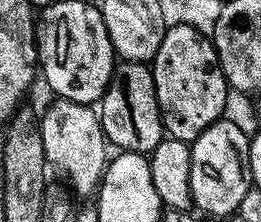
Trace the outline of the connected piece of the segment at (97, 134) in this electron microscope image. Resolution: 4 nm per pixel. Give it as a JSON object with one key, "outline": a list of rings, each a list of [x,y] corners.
{"outline":[[[56,98],[39,121],[46,162],[59,169],[76,191],[89,194],[98,186],[107,166],[107,140],[98,112],[88,104]]]}

